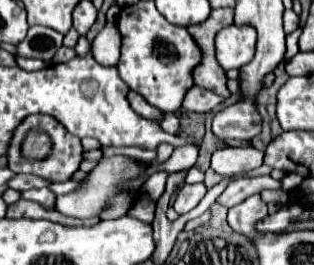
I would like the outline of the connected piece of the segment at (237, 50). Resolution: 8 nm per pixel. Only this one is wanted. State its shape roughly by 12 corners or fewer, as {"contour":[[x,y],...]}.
{"contour":[[231,24],[215,36],[225,70],[245,66],[255,54],[257,32]]}

